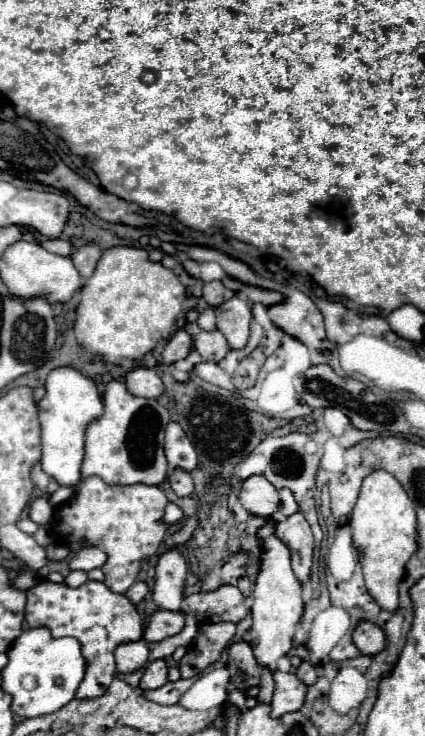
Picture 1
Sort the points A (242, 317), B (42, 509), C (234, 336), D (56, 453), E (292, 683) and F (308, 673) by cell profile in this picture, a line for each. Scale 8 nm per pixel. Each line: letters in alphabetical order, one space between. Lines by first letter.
A C
B
D
E
F

